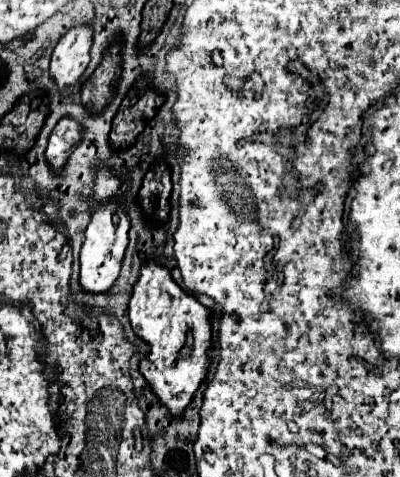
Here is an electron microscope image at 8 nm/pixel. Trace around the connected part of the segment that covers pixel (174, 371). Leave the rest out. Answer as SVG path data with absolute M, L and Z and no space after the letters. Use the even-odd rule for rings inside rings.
M146 260L142 264L142 270L140 270L140 278L138 282L134 284L134 294L132 294L132 300L130 300L130 306L128 306L128 316L130 316L130 322L132 322L132 328L134 332L144 338L148 344L150 344L150 354L146 360L142 360L140 364L140 372L144 374L146 382L152 386L152 390L156 392L156 396L160 398L160 402L178 418L184 408L190 404L194 392L198 390L198 386L202 384L202 380L206 378L206 372L208 372L208 366L210 366L210 354L208 350L212 348L212 328L210 328L210 314L212 310L202 306L192 294L184 292L170 276L170 272L154 262L154 260ZM184 348L192 348L186 354L182 354Z

